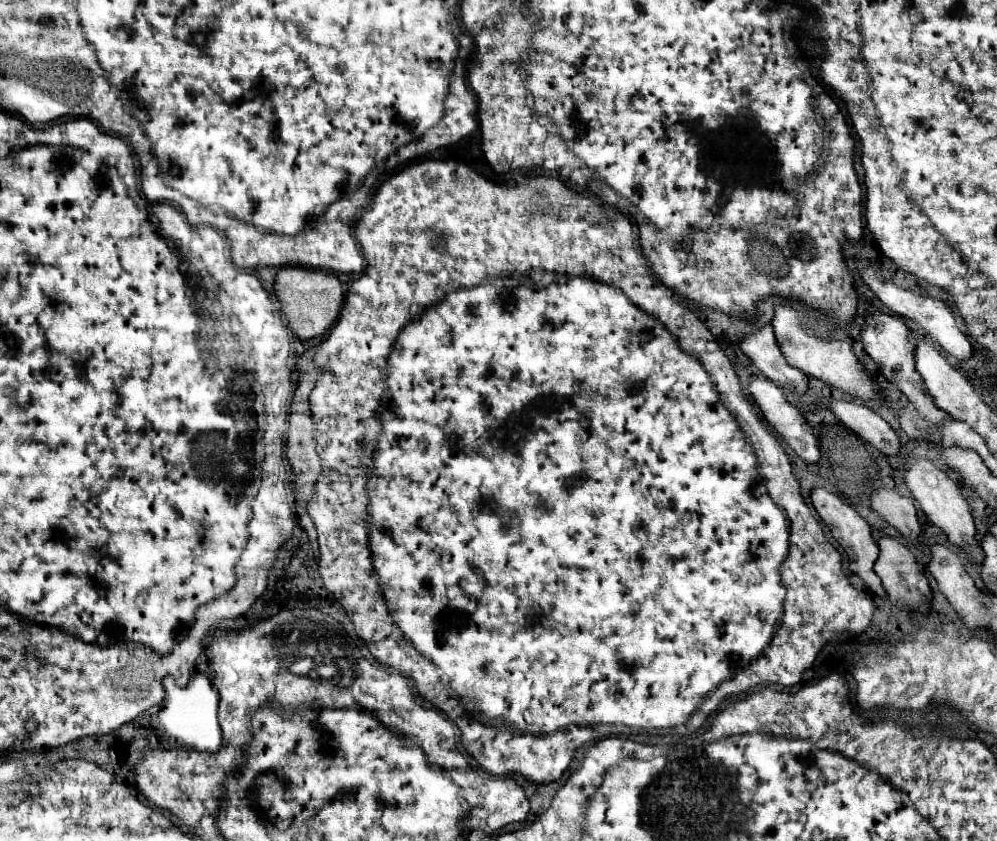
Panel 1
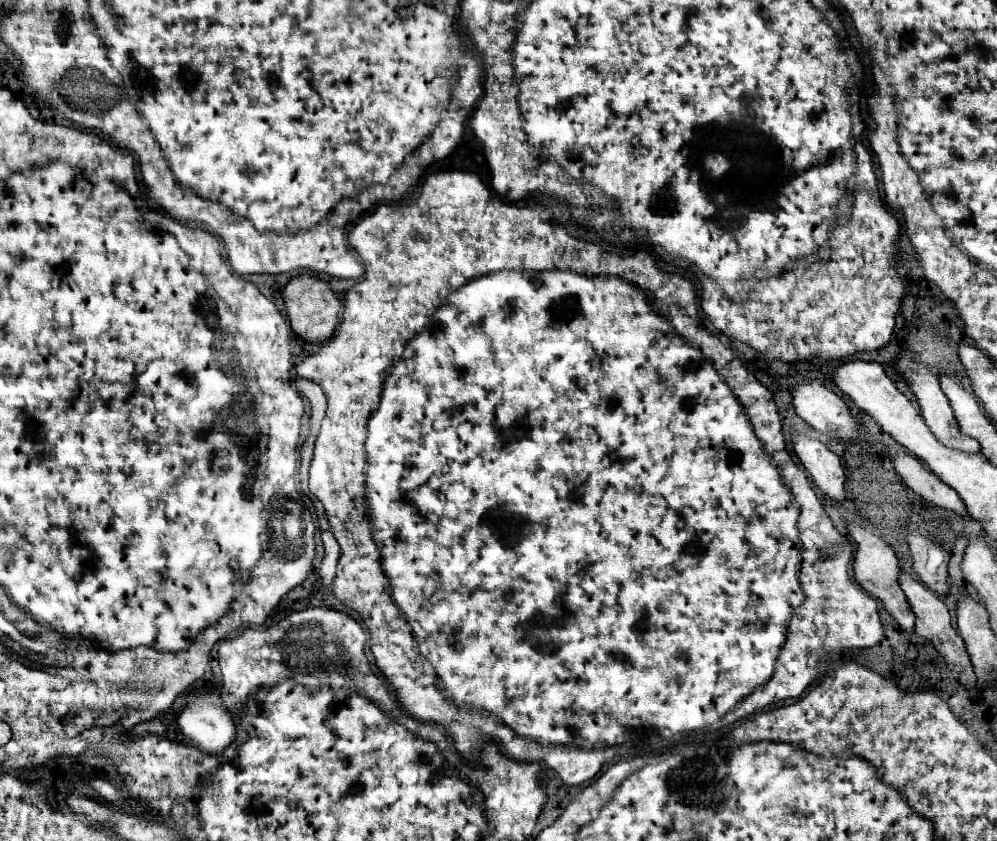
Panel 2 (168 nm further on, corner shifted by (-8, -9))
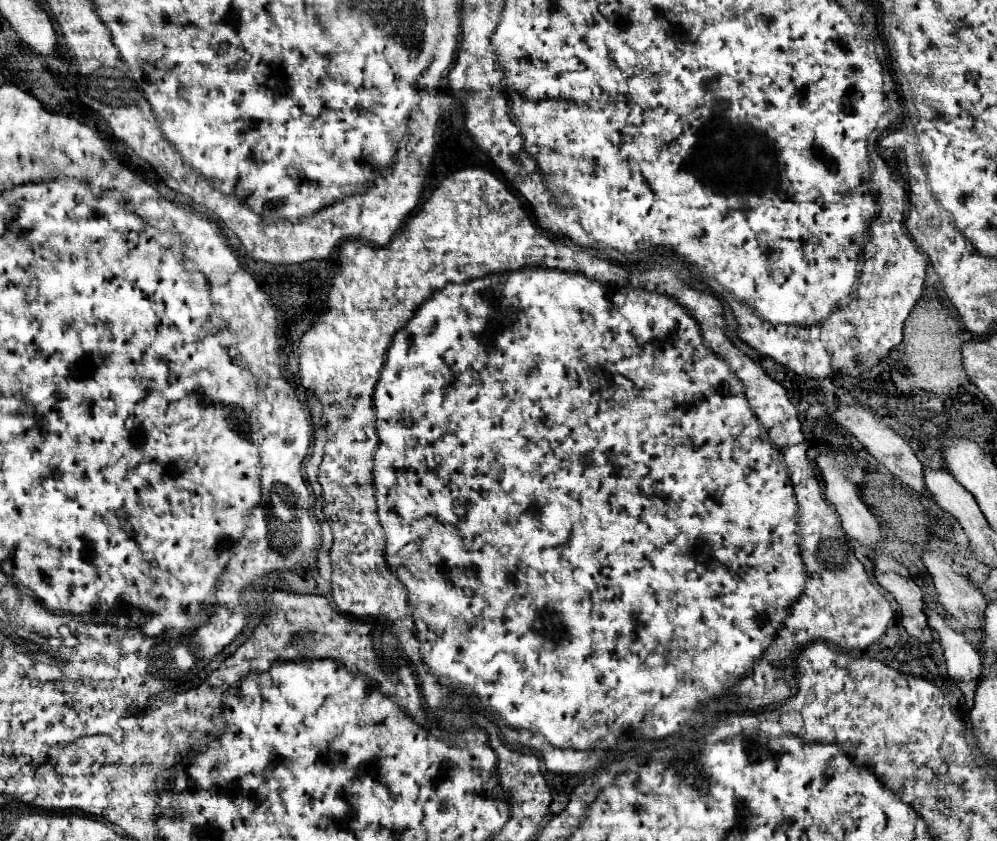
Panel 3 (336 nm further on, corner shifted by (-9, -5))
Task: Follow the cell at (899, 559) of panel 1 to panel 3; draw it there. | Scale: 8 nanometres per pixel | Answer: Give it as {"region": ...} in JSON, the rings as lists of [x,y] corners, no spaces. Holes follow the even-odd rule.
{"region":[[[925,606],[925,616],[927,616],[929,628],[937,634],[937,638],[943,646],[949,676],[957,682],[959,690],[965,696],[967,706],[971,708],[975,688],[979,682],[979,664],[981,664],[979,652],[967,642],[967,638],[963,634],[949,628],[945,618],[941,614],[937,614],[937,610]]]}

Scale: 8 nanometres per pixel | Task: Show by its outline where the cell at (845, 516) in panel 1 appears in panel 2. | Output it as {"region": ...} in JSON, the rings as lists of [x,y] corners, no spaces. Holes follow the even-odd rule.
{"region":[[[848,524],[848,532],[852,534],[852,538],[858,544],[858,552],[856,552],[856,560],[854,560],[854,574],[856,574],[858,584],[866,592],[870,592],[878,600],[882,600],[884,608],[894,616],[894,620],[902,626],[902,630],[912,634],[914,632],[914,612],[910,610],[910,604],[908,604],[908,600],[906,600],[906,596],[904,596],[904,592],[898,584],[900,566],[898,566],[898,558],[896,558],[894,550],[884,540],[880,540],[878,536],[866,532],[858,524]]]}

